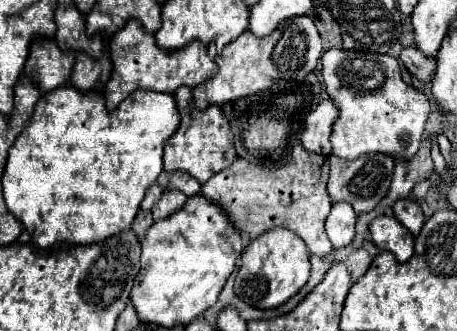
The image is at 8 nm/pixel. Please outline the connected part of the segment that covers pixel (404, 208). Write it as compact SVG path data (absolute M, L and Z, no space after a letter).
M410 197L408 199L400 199L400 201L394 203L392 209L394 209L396 219L400 223L404 223L412 231L412 235L420 233L420 229L424 225L424 213L422 213L420 205L414 199L410 199Z

